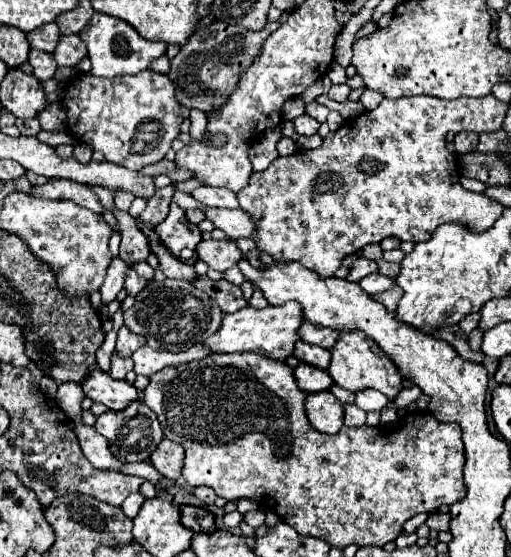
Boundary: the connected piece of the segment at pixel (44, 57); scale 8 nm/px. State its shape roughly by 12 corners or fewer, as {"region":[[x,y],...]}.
{"region":[[31,50],[29,64],[39,80],[51,80],[57,70],[53,54]]}

